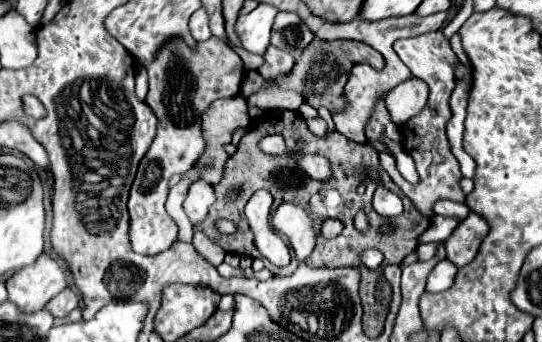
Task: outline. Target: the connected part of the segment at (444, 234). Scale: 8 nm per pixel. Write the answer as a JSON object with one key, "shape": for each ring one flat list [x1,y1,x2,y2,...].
{"shape":[[437,215,429,227,429,231,425,231,423,235,419,235,419,243,431,243,431,241,445,241,453,229,457,227,457,219,451,219,451,217,441,217]]}

